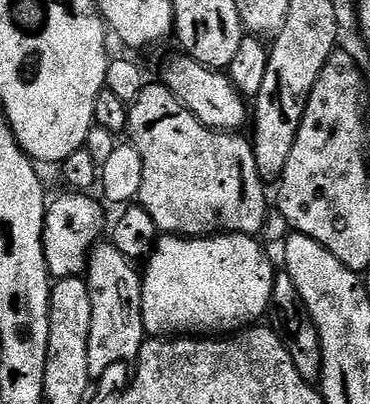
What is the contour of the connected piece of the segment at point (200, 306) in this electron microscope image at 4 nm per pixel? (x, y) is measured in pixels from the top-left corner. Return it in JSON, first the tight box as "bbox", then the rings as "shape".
{"bbox":[142,232,276,337],"shape":[[[239,232],[201,238],[170,234],[159,239],[142,276],[142,317],[147,337],[234,334],[257,325],[258,319],[271,311],[276,275],[269,254],[258,242]]]}

